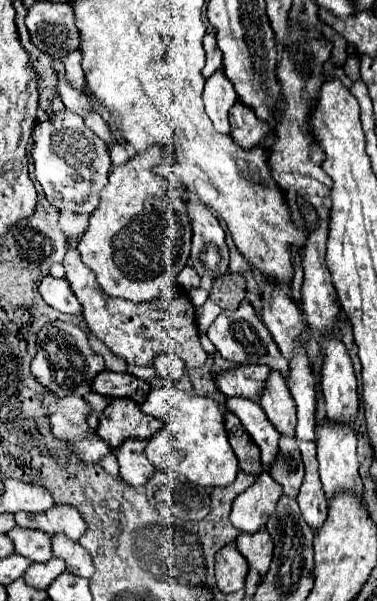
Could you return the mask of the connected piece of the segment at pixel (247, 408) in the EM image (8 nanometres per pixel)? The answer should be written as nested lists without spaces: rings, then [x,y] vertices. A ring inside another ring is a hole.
[[[229,397],[225,401],[225,409],[229,413],[233,413],[235,417],[239,417],[241,425],[251,435],[253,443],[261,449],[263,469],[269,469],[273,465],[273,461],[275,461],[275,455],[277,455],[279,433],[269,423],[267,415],[261,411],[261,405],[257,401],[253,401],[253,399]]]

